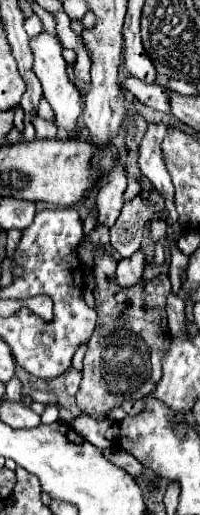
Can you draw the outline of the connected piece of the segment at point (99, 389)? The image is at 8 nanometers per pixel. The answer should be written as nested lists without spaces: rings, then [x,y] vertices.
[[[94,245],[92,275],[96,281],[94,299],[98,323],[88,341],[84,357],[82,383],[76,393],[76,403],[82,413],[98,415],[108,413],[122,401],[138,401],[150,395],[162,377],[162,359],[172,343],[166,321],[166,297],[170,295],[168,275],[158,275],[148,283],[138,283],[130,289],[120,289],[114,281],[116,259],[110,257],[100,245]]]

